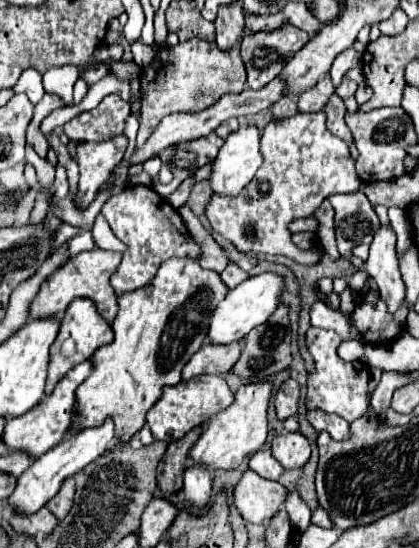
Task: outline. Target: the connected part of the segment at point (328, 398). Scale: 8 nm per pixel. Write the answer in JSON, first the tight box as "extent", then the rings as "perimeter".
{"extent":[306,327,369,423],"perimeter":[[[310,327],[306,331],[306,347],[314,359],[314,371],[308,373],[306,383],[306,409],[320,409],[320,411],[334,411],[348,423],[358,419],[368,409],[369,371],[357,370],[352,362],[345,362],[336,355],[342,337],[336,331],[316,329]]]}

